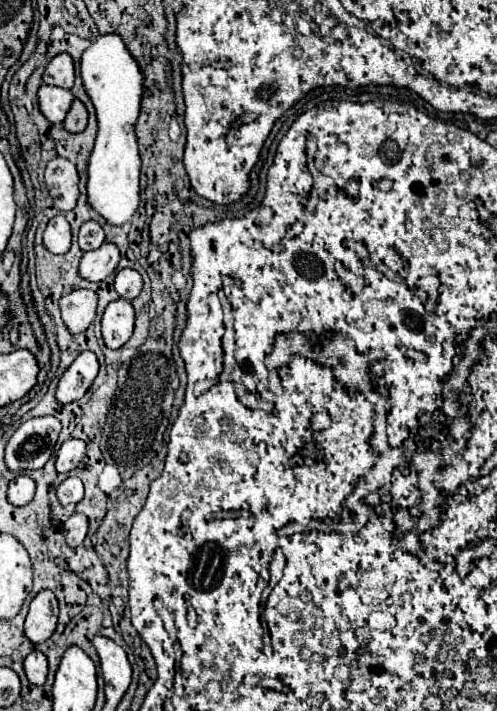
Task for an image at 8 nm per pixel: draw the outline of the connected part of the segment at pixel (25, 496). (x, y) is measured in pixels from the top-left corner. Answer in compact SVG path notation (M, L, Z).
M20 474L16 480L10 482L8 500L14 506L24 506L34 498L34 492L36 492L36 482L28 474Z

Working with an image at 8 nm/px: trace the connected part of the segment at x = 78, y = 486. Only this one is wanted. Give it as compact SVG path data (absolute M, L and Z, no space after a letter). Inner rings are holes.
M76 476L66 478L58 486L58 500L60 500L62 506L66 506L66 504L78 504L82 498L84 498L84 486L82 486L80 478L76 478Z

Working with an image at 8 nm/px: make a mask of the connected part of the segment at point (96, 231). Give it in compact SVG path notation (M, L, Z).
M88 220L82 224L80 228L80 234L78 234L78 242L80 242L80 248L86 252L86 250L96 250L102 246L104 242L104 230L98 222L94 220Z

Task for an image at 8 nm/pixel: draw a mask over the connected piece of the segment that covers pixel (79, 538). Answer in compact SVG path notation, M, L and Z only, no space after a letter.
M72 514L64 522L64 538L70 548L78 548L88 534L88 518L84 514Z

